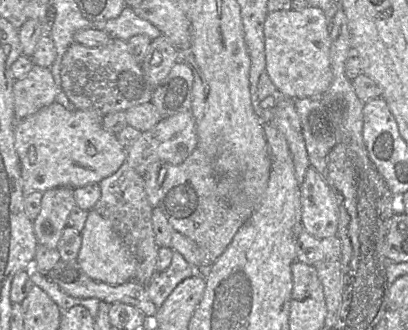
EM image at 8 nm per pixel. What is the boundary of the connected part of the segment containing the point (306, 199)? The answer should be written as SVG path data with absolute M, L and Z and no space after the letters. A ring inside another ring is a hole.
M313 167L307 169L299 189L303 229L318 239L337 236L336 199L324 179Z

